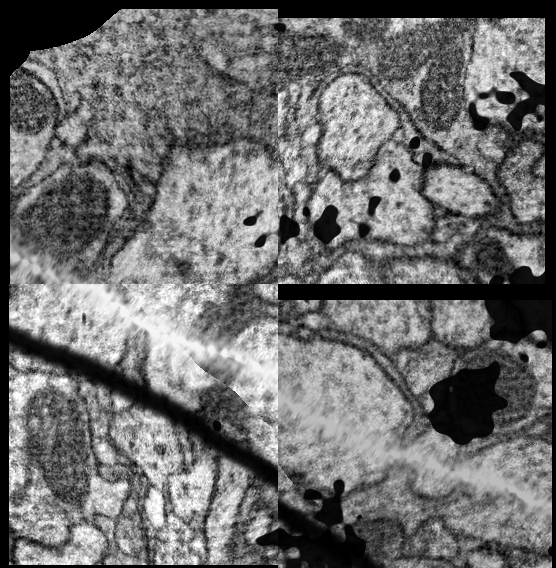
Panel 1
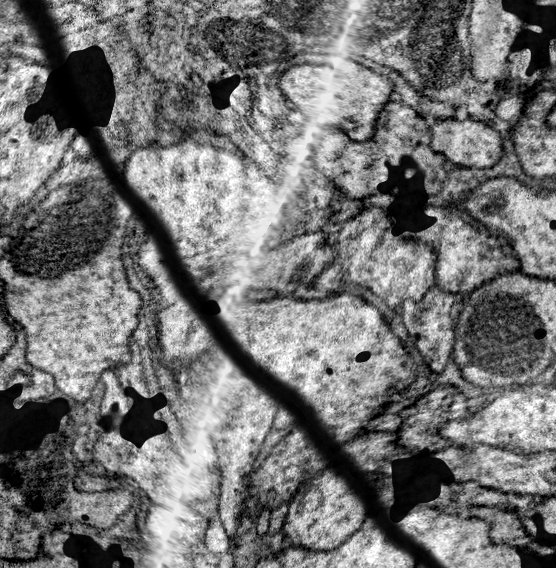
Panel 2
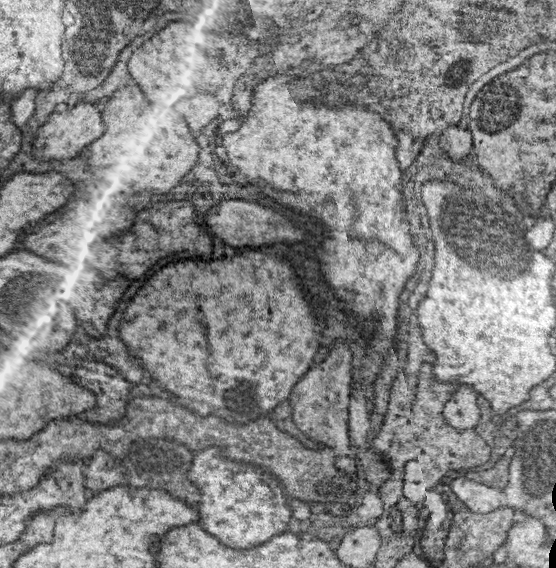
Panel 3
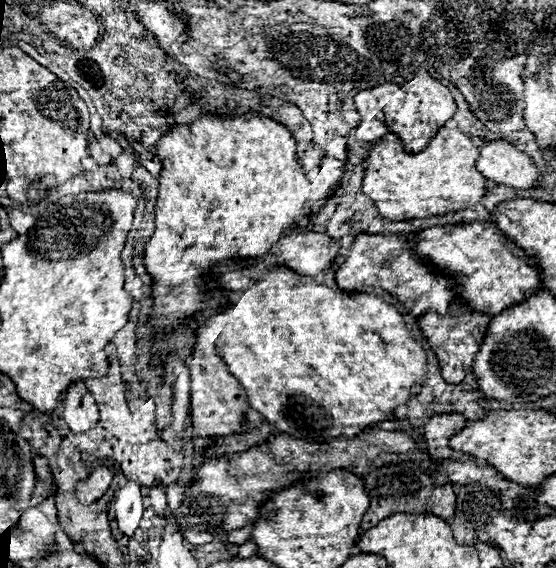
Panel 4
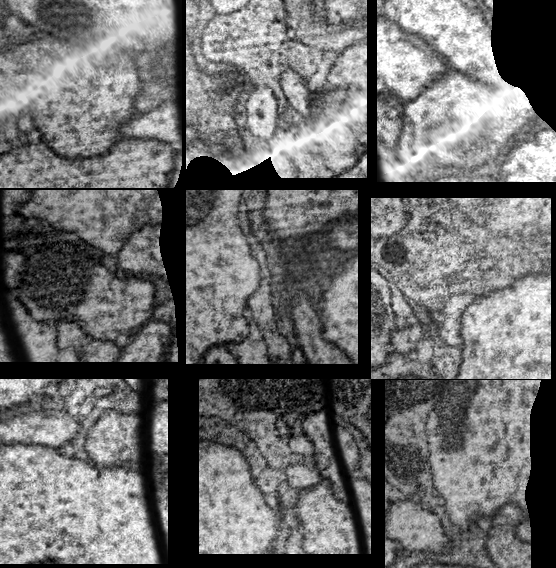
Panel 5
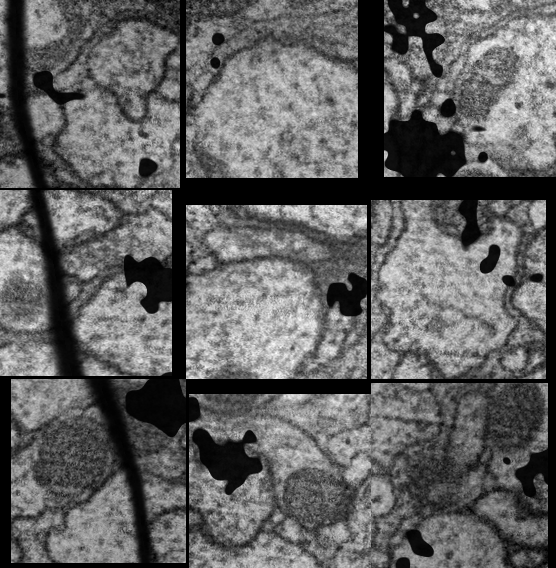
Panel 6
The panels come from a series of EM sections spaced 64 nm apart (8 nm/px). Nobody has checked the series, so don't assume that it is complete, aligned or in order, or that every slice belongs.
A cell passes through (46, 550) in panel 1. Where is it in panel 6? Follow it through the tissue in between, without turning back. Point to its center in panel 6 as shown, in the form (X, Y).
(503, 508)

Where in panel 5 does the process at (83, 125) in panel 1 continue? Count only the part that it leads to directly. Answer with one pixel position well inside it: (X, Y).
(405, 342)

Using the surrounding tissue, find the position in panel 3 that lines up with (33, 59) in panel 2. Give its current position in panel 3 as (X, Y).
(527, 59)

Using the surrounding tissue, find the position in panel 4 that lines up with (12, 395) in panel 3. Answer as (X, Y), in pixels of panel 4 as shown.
(528, 447)

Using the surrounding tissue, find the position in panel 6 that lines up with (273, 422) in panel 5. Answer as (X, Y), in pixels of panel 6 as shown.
(196, 29)

